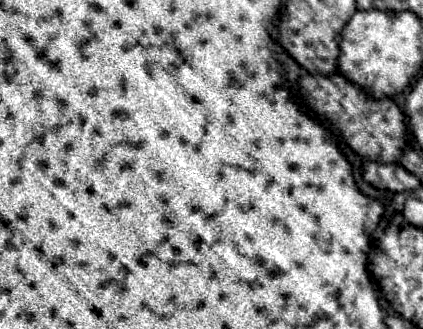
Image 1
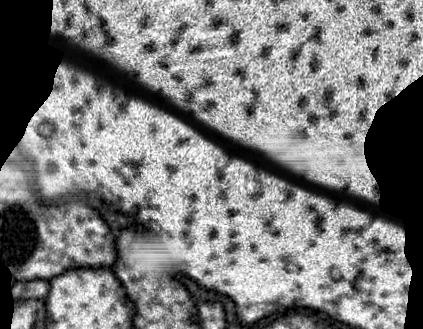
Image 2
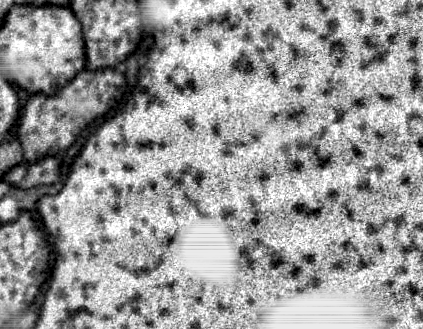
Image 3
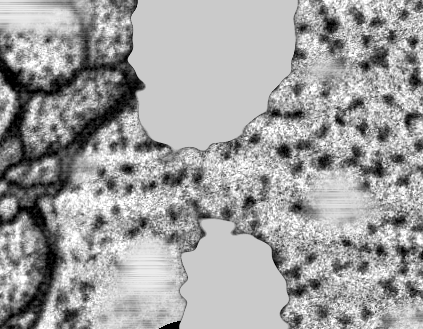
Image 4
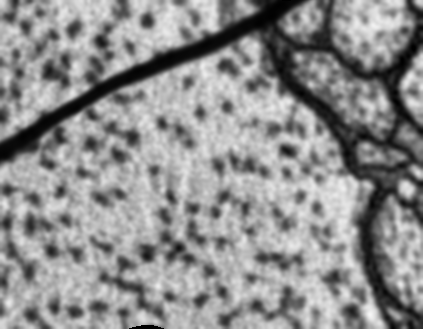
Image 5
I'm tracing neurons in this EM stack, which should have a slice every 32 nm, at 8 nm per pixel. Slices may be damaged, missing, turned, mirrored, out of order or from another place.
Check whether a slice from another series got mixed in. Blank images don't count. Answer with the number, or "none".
none

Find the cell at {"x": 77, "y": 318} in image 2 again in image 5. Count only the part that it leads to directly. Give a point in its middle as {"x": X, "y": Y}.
{"x": 369, "y": 26}

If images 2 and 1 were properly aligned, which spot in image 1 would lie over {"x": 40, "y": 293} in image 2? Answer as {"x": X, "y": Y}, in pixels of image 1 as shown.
{"x": 368, "y": 0}

